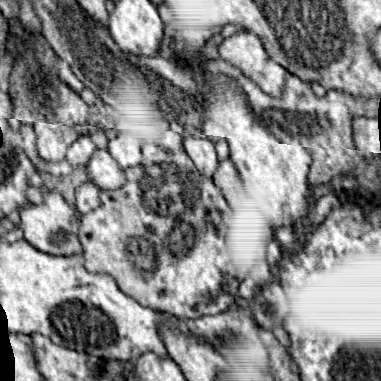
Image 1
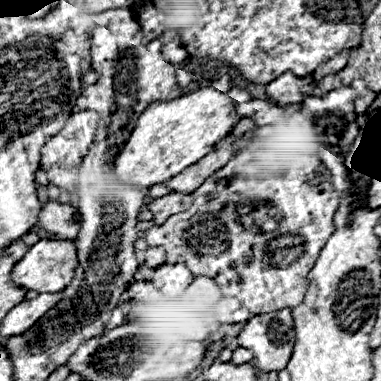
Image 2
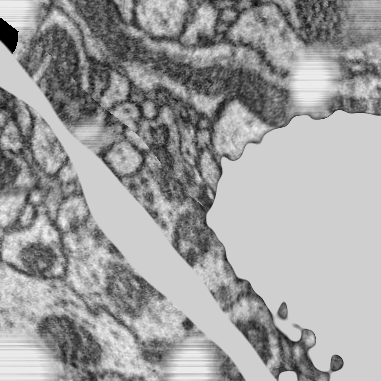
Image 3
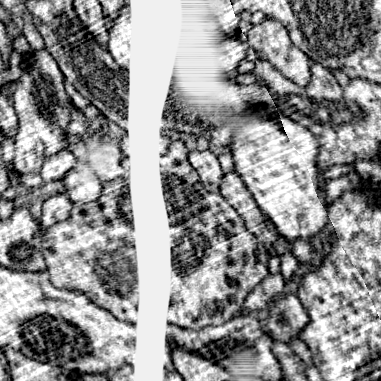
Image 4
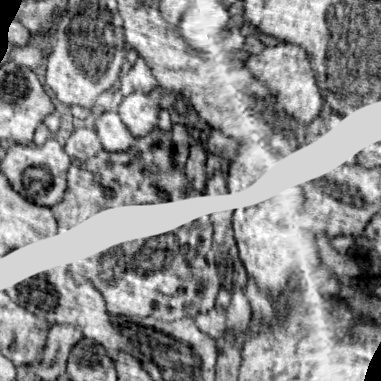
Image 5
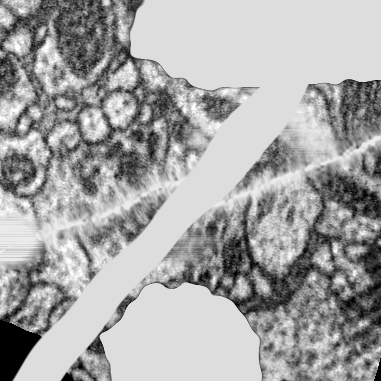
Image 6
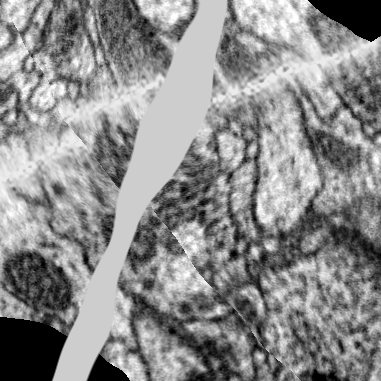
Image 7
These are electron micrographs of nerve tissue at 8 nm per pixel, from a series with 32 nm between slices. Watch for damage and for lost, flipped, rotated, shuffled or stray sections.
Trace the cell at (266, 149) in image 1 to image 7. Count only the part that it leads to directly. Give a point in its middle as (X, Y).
(289, 178)

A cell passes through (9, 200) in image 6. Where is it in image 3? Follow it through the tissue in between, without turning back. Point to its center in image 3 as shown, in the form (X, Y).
(46, 311)

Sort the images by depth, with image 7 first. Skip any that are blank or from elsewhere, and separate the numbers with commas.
7, 1, 4, 2, 3, 6, 5

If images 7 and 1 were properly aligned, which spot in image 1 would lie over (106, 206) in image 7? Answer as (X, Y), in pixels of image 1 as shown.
(126, 228)

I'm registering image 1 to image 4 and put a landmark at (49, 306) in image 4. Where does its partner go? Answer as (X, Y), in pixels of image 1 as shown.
(81, 293)

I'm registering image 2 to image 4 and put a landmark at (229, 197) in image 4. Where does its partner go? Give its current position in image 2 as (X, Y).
(191, 186)

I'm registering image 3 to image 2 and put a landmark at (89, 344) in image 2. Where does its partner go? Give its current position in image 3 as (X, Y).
(75, 34)

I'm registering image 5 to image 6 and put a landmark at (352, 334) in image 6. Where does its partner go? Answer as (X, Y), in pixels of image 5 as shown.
(338, 326)

